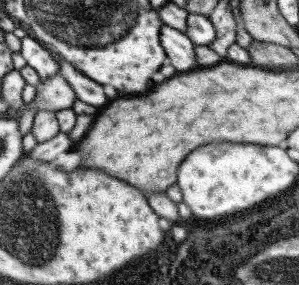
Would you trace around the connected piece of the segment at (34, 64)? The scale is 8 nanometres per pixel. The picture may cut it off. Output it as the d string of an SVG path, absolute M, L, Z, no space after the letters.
M27 35L21 39L21 42L20 53L24 56L26 66L31 66L40 76L40 80L51 78L60 73L60 65L56 62L55 56L37 39Z

